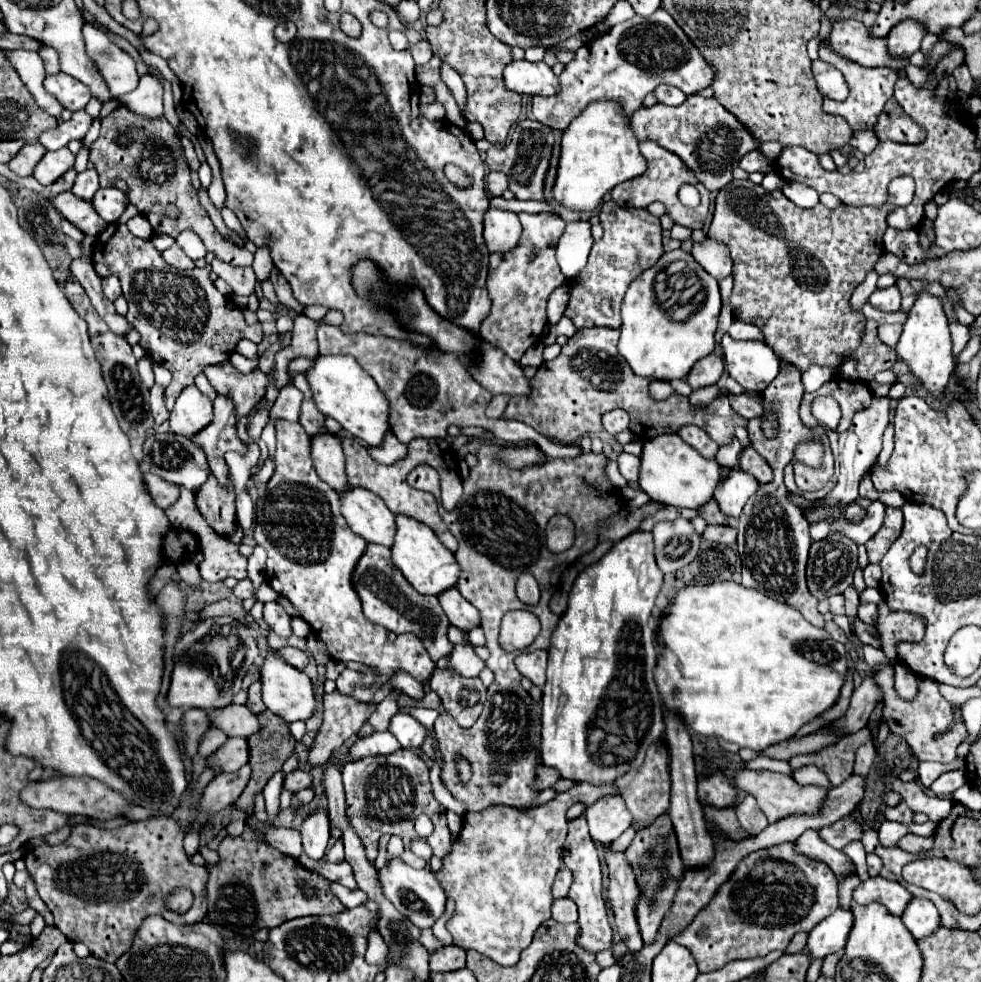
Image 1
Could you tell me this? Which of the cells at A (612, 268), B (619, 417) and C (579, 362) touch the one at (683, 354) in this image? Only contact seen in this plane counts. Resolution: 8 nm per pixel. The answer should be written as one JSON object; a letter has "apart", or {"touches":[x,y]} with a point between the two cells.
{"A":{"touches":[629,285]},"B":"apart","C":{"touches":[626,360]}}

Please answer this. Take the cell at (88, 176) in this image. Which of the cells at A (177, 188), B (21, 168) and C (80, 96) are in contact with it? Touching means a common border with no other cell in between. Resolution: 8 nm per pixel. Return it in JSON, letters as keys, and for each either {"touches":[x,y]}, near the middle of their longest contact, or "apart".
{"A":{"touches":[98,176]},"B":"apart","C":"apart"}

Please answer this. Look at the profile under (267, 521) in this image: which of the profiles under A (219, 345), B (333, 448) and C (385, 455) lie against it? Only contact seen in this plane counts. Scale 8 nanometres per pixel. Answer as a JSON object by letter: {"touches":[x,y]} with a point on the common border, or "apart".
{"A":"apart","B":{"touches":[315,469]},"C":"apart"}

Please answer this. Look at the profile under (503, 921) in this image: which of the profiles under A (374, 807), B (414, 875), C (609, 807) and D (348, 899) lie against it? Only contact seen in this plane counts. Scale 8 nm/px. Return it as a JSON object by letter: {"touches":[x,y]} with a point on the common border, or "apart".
{"A":{"touches":[448,852]},"B":{"touches":[439,883]},"C":{"touches":[603,796]},"D":"apart"}

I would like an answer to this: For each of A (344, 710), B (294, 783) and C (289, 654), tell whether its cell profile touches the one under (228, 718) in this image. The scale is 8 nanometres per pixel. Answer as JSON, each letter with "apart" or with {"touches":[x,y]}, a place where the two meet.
{"A":"apart","B":"apart","C":"apart"}

